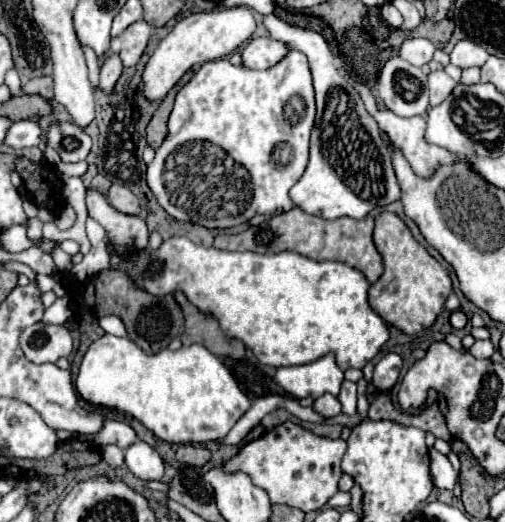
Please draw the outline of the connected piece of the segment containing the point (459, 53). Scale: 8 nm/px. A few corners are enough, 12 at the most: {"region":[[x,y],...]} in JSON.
{"region":[[461,40],[451,52],[451,64],[481,68],[487,50],[471,40]]}

